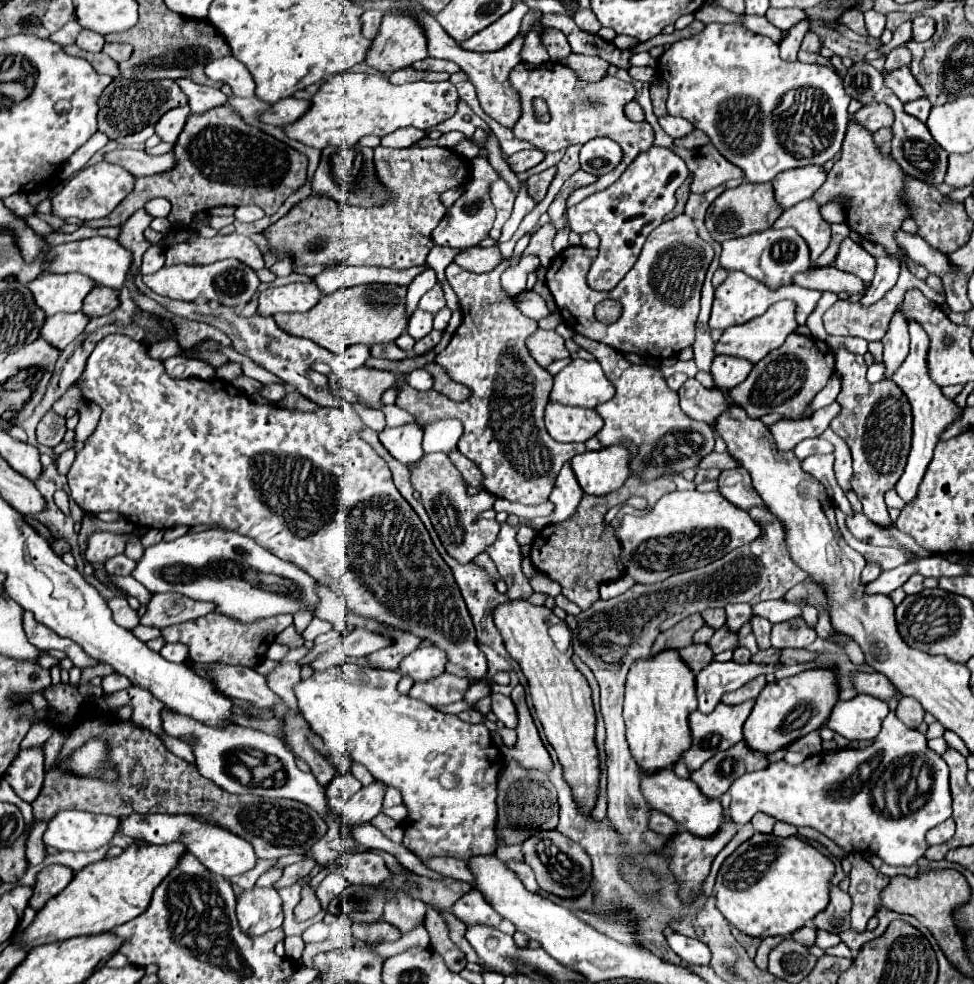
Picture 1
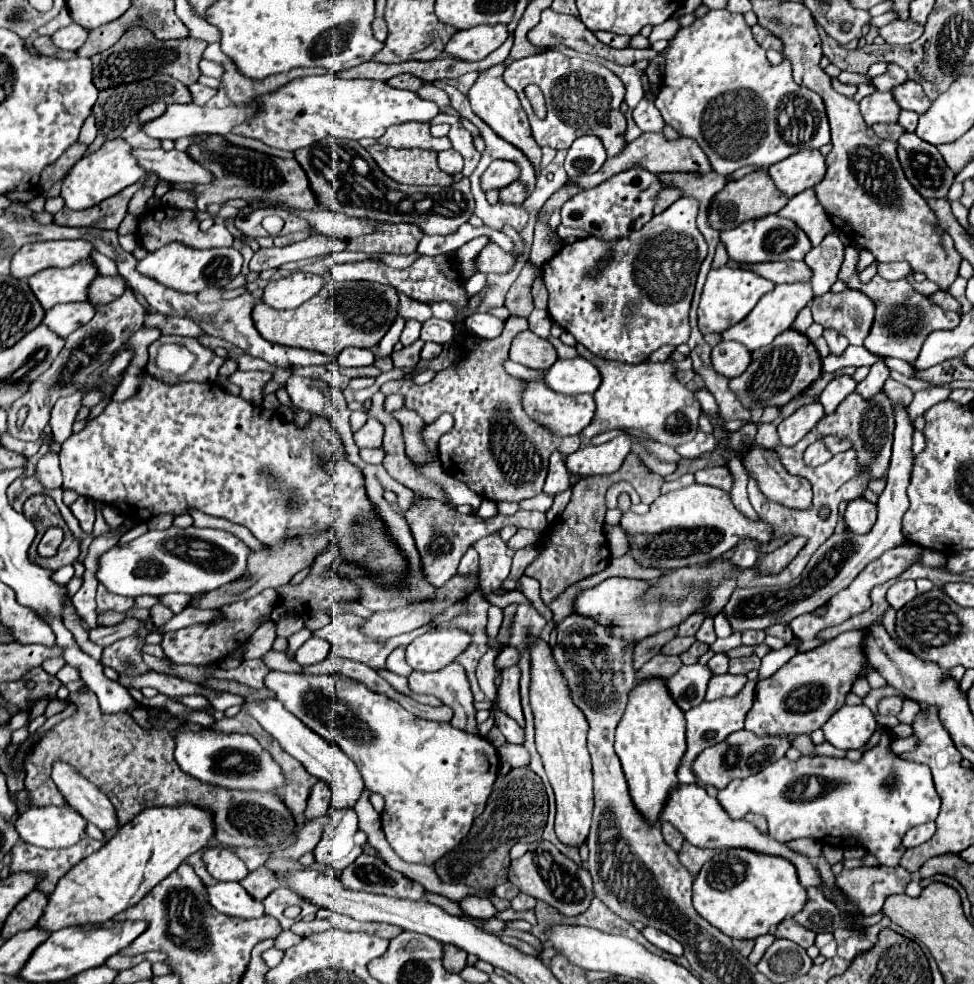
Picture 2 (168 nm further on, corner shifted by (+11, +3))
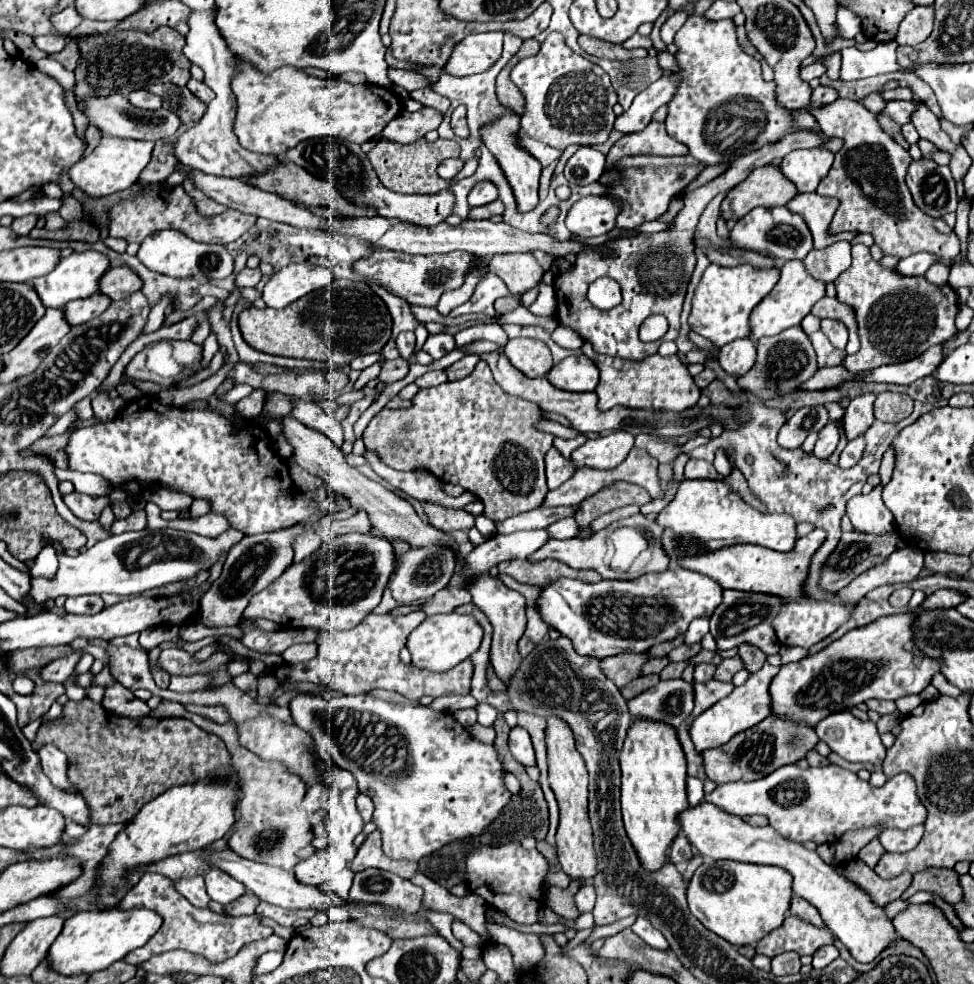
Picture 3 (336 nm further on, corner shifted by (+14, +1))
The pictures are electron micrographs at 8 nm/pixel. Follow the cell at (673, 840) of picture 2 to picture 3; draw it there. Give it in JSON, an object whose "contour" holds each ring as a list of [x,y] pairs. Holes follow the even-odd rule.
{"contour":[[[680,834],[672,848],[670,848],[670,862],[672,864],[680,864],[680,862],[688,862],[690,858],[694,856],[694,850],[692,850],[692,844],[688,842],[688,838],[684,834]]]}

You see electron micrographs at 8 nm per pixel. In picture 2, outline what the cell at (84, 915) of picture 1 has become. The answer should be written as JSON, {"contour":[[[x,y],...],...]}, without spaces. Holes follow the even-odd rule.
{"contour":[[[197,806],[177,808],[151,808],[137,814],[131,822],[123,824],[117,834],[103,844],[103,848],[83,858],[49,896],[37,928],[55,932],[69,926],[101,924],[115,914],[135,906],[155,884],[169,876],[193,852],[199,852],[213,838],[213,820],[207,810]]]}

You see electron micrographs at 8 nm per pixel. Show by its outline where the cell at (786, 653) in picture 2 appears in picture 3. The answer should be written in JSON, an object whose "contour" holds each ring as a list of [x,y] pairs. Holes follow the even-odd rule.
{"contour":[[[768,662],[754,674],[748,676],[746,684],[734,688],[734,692],[726,698],[722,698],[720,702],[716,702],[712,708],[708,708],[706,712],[702,712],[692,728],[690,728],[690,736],[692,736],[692,742],[696,746],[698,752],[704,752],[708,748],[716,748],[716,746],[722,746],[726,744],[732,736],[736,736],[738,732],[744,732],[752,726],[756,726],[758,722],[762,722],[770,712],[772,712],[772,698],[770,698],[770,692],[768,692],[768,686],[772,682],[772,678],[778,674],[778,668],[776,666],[770,666]]]}

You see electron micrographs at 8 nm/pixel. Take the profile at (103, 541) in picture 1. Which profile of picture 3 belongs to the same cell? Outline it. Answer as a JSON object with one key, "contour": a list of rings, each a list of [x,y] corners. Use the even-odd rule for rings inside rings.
{"contour":[[[72,492],[64,496],[64,504],[82,520],[98,520],[102,508],[110,506],[110,500],[106,496],[88,496],[88,494],[80,494],[80,492]]]}

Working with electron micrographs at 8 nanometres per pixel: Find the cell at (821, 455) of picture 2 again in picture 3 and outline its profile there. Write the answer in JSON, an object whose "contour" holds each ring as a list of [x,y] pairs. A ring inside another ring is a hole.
{"contour":[[[828,422],[818,434],[818,440],[814,446],[814,456],[820,460],[826,460],[836,450],[838,442],[840,442],[840,428],[836,422]]]}

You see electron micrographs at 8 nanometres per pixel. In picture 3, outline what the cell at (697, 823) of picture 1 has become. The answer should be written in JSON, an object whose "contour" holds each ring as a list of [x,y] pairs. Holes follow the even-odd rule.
{"contour":[[[708,802],[688,808],[680,814],[682,834],[692,842],[692,846],[712,860],[738,860],[750,864],[772,864],[788,870],[794,878],[794,894],[808,900],[818,908],[826,928],[850,950],[858,962],[872,962],[880,952],[894,946],[900,934],[894,930],[892,920],[886,916],[882,906],[874,906],[872,898],[860,890],[854,882],[838,874],[830,864],[826,864],[816,852],[806,850],[800,842],[780,838],[772,826],[750,826],[742,818],[720,810]]]}

